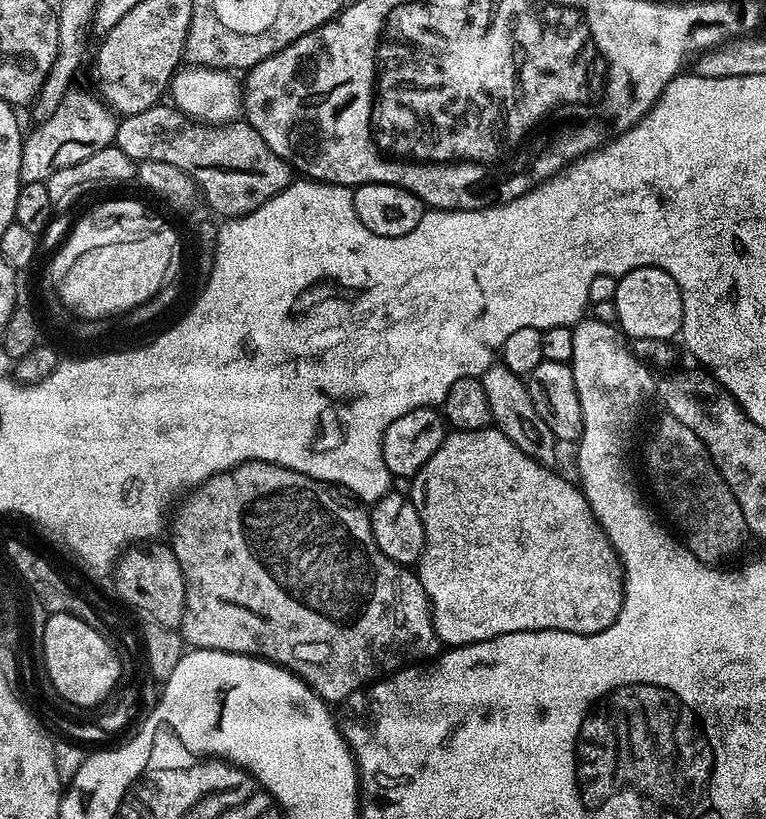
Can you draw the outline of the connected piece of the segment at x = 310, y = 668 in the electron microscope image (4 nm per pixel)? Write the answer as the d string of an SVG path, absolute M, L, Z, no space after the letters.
M248 460L245 464L240 464L232 469L230 479L232 484L205 482L193 487L187 493L188 500L181 502L176 517L173 520L171 517L170 520L170 547L178 558L178 566L184 579L184 617L178 631L185 645L206 650L237 652L243 656L254 656L268 660L271 664L278 664L288 672L293 672L325 702L347 701L349 696L377 680L440 655L442 645L432 625L432 609L420 584L419 575L411 567L395 564L390 558L386 558L386 554L382 554L382 550L378 550L369 513L347 491L324 480L311 480L306 474L265 460Z

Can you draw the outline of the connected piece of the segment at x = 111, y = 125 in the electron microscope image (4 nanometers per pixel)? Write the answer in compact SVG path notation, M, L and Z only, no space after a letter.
M69 90L62 98L61 104L39 123L32 133L24 136L21 185L47 182L50 174L66 166L74 166L90 158L90 154L98 154L98 150L109 147L115 141L118 120L99 95L91 96L88 92Z

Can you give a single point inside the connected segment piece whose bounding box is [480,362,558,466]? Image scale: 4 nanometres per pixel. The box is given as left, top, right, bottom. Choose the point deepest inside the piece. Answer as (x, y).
(512, 410)

